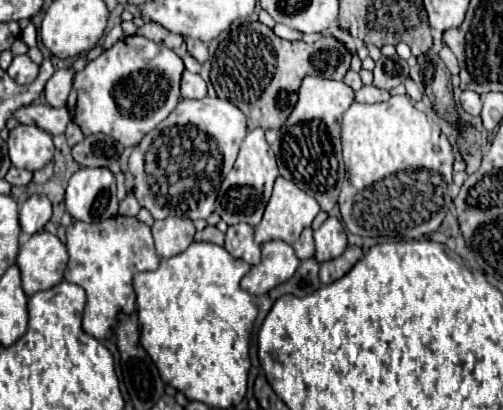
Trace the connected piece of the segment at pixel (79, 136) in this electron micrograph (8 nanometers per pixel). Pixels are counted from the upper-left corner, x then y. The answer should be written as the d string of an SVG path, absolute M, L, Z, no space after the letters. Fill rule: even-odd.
M71 121L65 131L65 136L67 140L67 144L72 148L74 145L79 143L84 139L84 135L81 131L81 129L74 123L74 121Z

